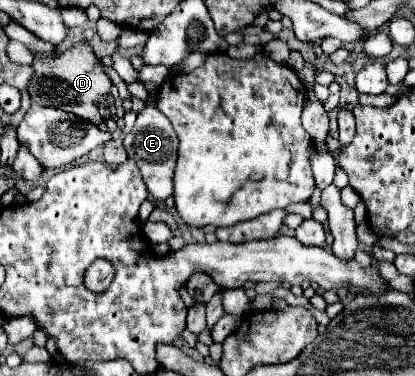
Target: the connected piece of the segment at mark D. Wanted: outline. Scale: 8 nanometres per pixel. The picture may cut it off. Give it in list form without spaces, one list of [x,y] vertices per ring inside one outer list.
[[[77,42],[63,54],[37,56],[33,62],[33,68],[35,68],[35,76],[29,84],[29,94],[35,104],[61,108],[97,126],[103,122],[97,102],[111,92],[113,84],[111,84],[111,78],[101,70],[101,64],[95,58],[95,52],[91,50],[89,42]]]

